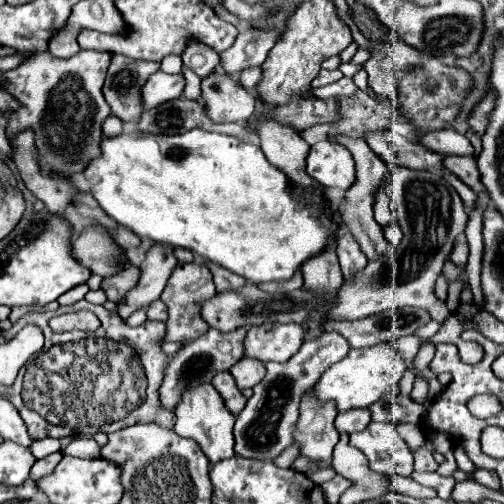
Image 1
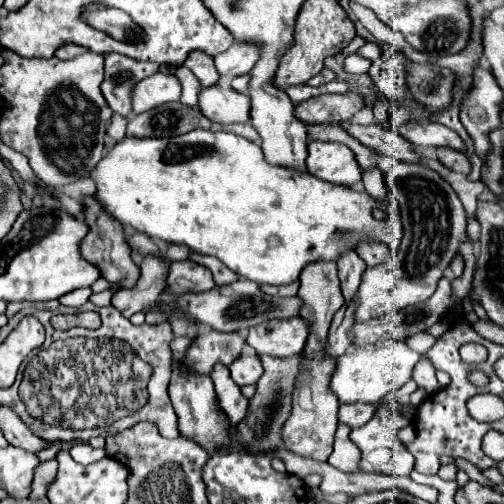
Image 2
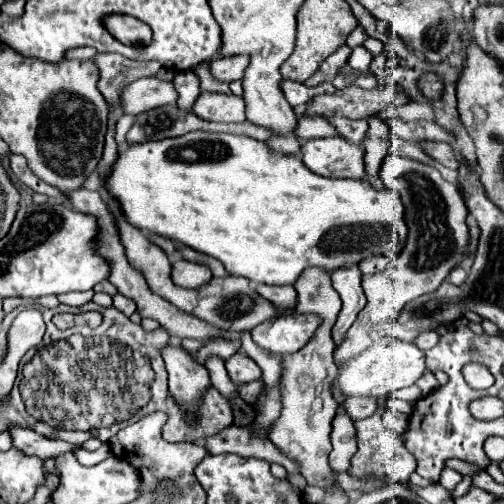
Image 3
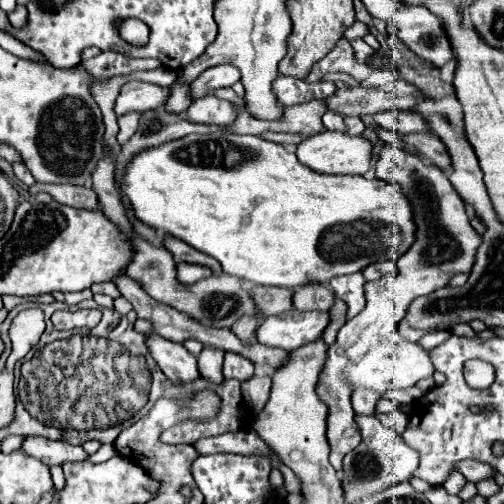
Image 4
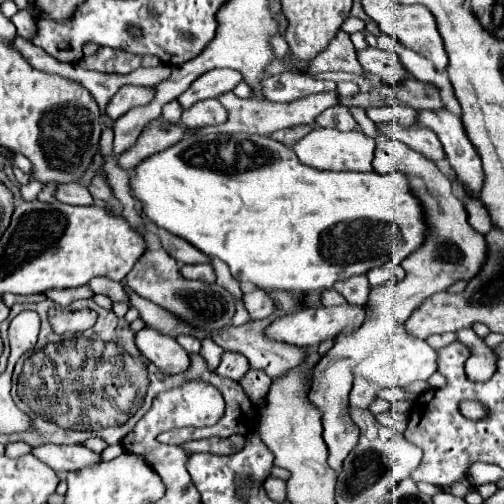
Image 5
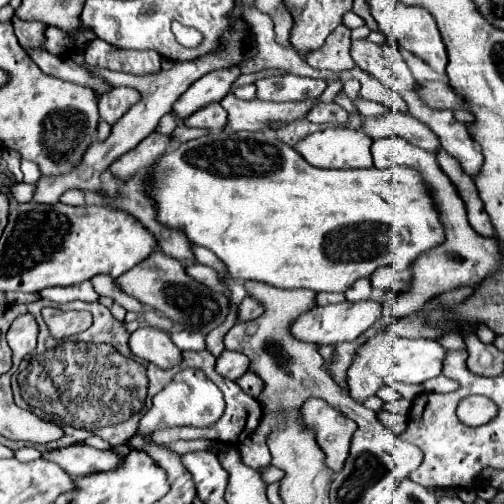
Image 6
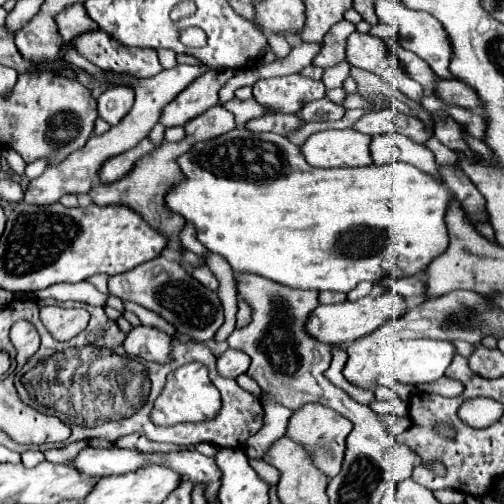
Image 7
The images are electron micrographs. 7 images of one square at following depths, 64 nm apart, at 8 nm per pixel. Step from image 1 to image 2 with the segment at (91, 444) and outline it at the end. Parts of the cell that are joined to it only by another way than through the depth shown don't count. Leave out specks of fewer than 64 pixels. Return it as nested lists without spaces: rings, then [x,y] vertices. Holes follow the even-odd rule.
[[[78,442],[76,446],[72,446],[70,454],[72,454],[72,456],[74,456],[74,458],[80,462],[80,464],[92,464],[92,462],[102,460],[102,458],[106,456],[104,448],[96,450],[96,448],[92,448],[90,444],[86,444],[86,442]]]

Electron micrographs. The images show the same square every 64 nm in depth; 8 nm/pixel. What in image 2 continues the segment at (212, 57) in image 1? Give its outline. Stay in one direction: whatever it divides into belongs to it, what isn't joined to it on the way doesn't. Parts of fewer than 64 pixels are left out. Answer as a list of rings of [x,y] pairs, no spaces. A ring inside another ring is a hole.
[[[192,52],[188,56],[188,60],[186,60],[186,68],[192,70],[192,74],[200,80],[202,88],[220,84],[220,76],[218,76],[218,72],[214,68],[214,58],[204,56],[202,52]]]

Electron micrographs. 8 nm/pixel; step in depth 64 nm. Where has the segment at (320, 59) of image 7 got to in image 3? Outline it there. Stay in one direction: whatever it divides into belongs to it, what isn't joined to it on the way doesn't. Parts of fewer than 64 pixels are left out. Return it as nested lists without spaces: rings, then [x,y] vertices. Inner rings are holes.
[[[340,46],[334,54],[330,54],[320,66],[320,70],[318,72],[314,72],[304,84],[308,84],[308,86],[316,86],[316,84],[320,84],[320,82],[326,82],[326,80],[332,80],[332,78],[336,78],[336,74],[338,74],[338,70],[346,64],[346,56],[350,56],[352,54],[352,48],[350,46]]]

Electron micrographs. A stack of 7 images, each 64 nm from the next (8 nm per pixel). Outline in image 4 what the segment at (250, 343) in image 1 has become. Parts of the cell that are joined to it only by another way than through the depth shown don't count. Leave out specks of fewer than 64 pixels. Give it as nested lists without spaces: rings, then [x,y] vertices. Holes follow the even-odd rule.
[[[292,308],[288,314],[266,318],[256,330],[256,338],[266,346],[292,352],[304,344],[316,342],[324,334],[330,320],[330,312],[298,312]]]

